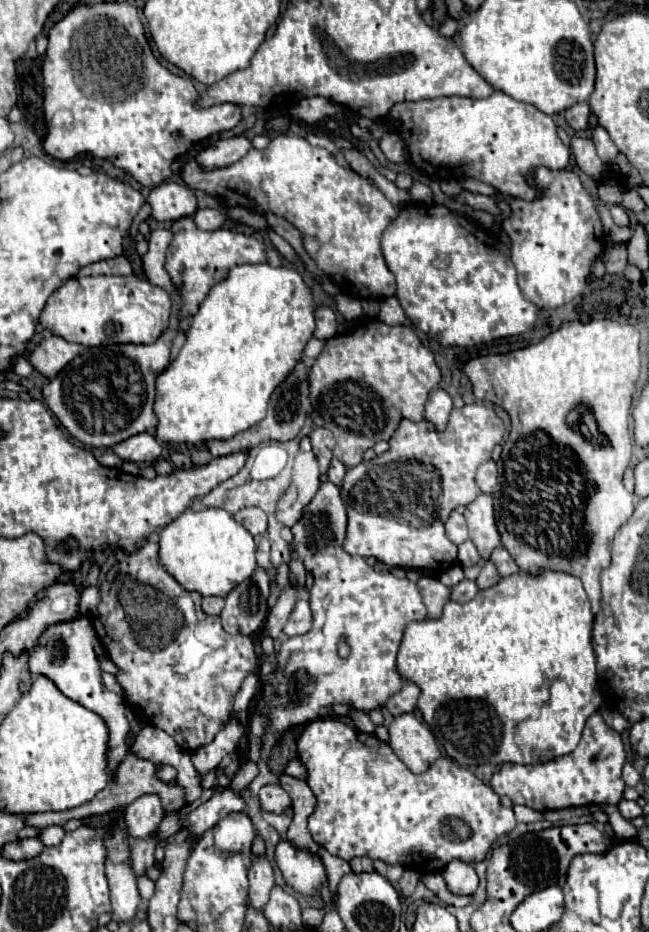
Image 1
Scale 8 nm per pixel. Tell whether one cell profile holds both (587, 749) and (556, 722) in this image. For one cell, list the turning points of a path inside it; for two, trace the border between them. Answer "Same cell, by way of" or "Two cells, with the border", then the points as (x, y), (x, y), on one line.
Two cells, with the border (521, 764), (551, 763), (552, 760), (557, 760), (562, 756), (571, 754), (582, 739), (582, 732), (586, 727), (587, 721), (596, 712), (601, 712)

